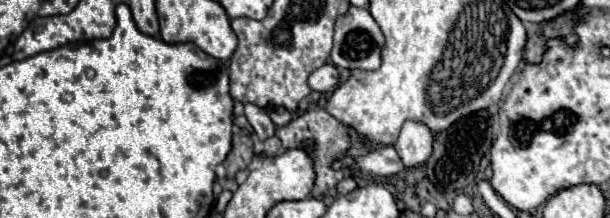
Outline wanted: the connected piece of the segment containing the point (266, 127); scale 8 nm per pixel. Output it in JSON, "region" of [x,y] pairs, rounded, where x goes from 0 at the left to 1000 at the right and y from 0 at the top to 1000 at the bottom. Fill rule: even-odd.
{"region":[[[400,477],[400,532],[413,569],[413,587],[416,587],[416,606],[426,642],[436,642],[436,633],[449,624],[452,587],[449,587],[449,569],[446,569],[446,550],[443,550],[443,532],[433,495],[423,495],[416,477]]]}

